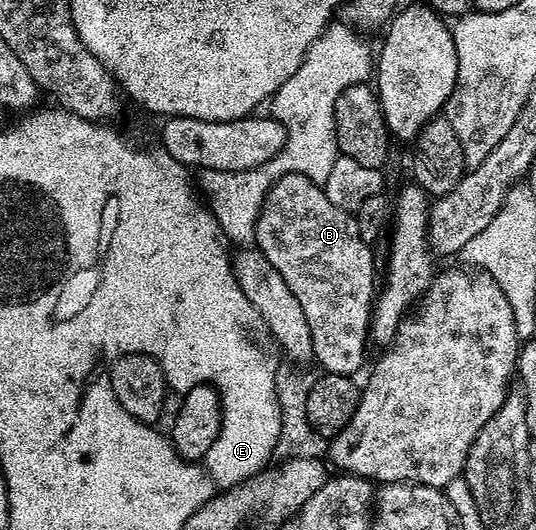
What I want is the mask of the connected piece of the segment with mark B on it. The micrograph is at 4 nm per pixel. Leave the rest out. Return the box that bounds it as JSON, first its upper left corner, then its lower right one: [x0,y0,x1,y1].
[256,174,376,374]

